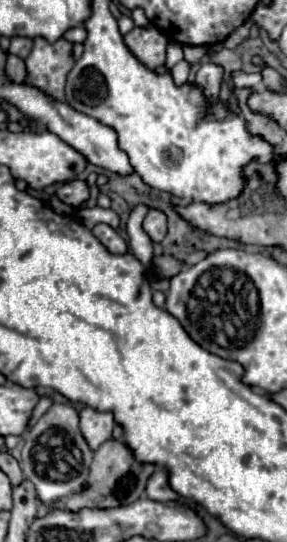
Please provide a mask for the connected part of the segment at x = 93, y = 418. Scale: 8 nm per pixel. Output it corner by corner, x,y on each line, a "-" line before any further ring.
90,407
80,411
80,431
88,441
90,449
96,451
106,439
112,437
114,431
114,417
112,413
98,413

